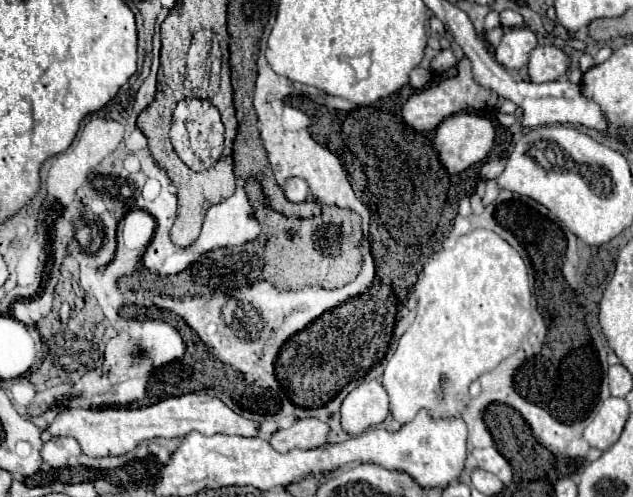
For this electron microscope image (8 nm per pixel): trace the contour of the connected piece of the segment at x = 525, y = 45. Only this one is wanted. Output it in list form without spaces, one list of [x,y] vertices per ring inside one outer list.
[[[529,27],[505,29],[499,47],[495,49],[495,59],[509,71],[519,71],[529,61],[529,53],[537,47],[539,39]]]

